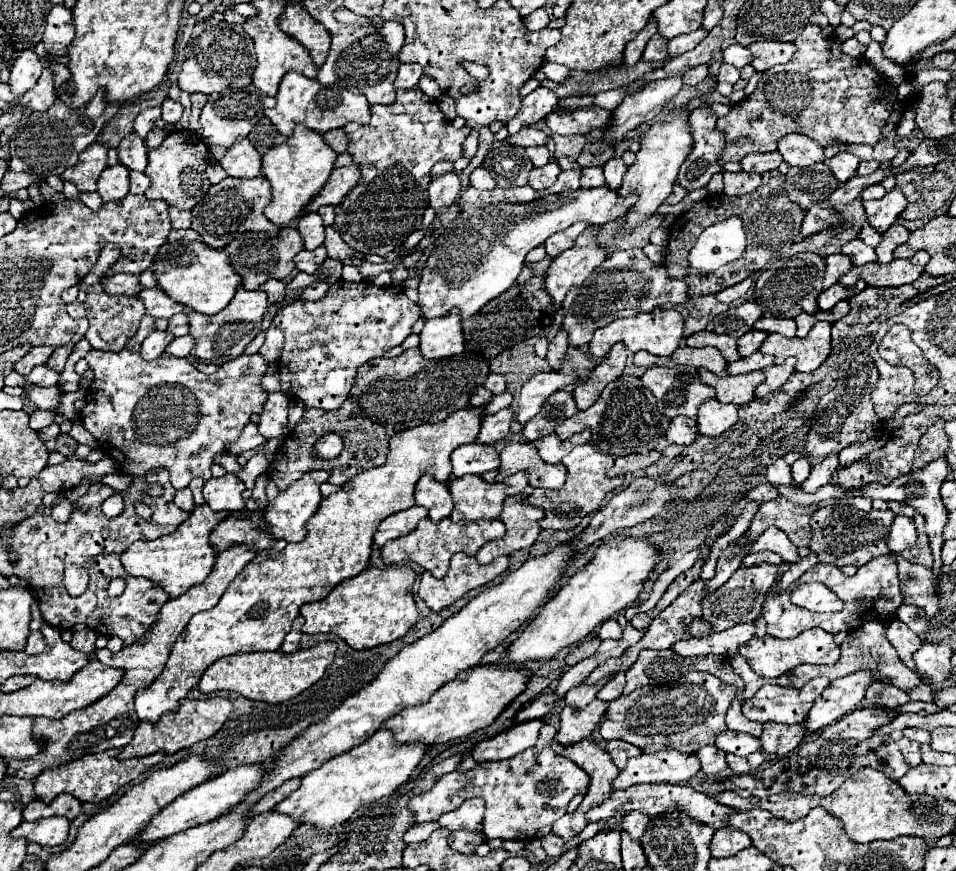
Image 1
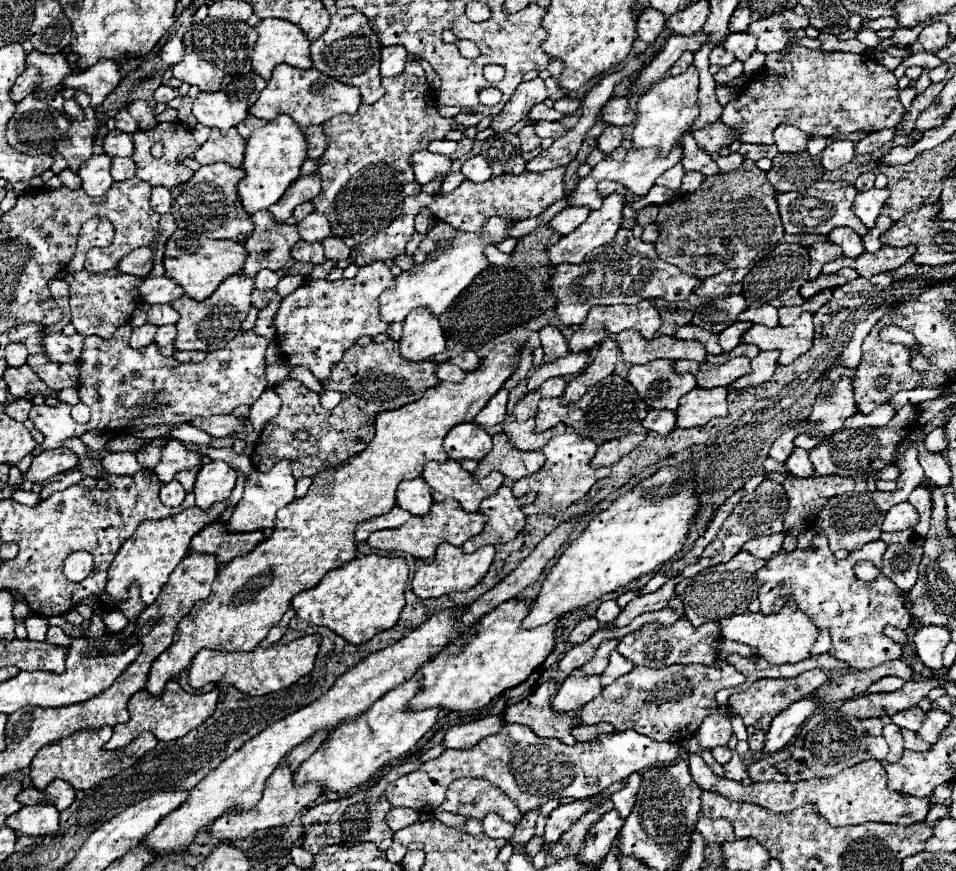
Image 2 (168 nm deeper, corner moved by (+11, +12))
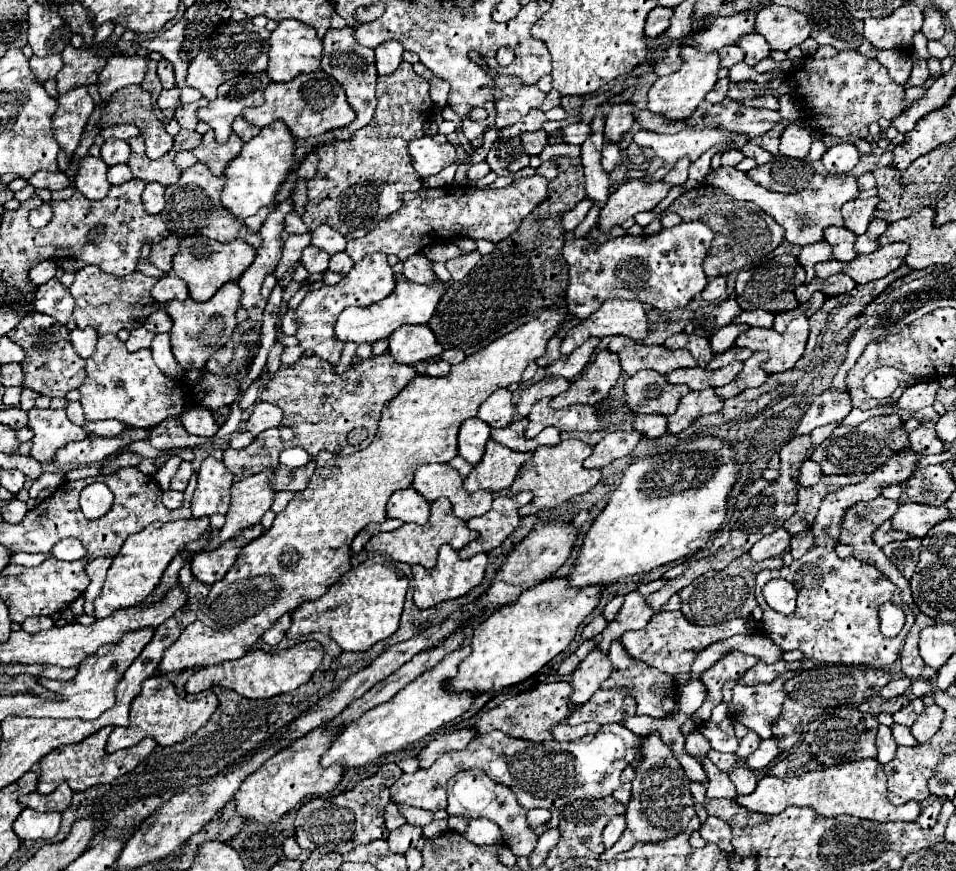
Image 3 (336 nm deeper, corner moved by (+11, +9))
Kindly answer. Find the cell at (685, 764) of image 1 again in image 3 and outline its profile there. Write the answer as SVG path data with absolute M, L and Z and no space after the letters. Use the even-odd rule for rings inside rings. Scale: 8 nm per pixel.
M604 725L596 735L588 735L576 741L526 741L512 739L500 731L490 731L488 735L478 735L466 749L444 753L430 769L418 769L408 775L402 773L390 787L390 797L398 805L420 807L428 811L446 809L446 783L460 771L480 769L494 783L508 785L518 803L524 809L560 809L576 799L604 799L620 787L620 775L624 767L640 761L640 737L632 735L624 725Z

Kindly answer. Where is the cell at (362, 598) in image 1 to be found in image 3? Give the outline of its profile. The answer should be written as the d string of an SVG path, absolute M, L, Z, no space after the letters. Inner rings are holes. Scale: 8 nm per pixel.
M372 557L358 567L352 567L344 577L326 589L320 599L304 601L292 611L292 627L286 637L298 639L302 635L320 631L330 635L346 651L368 651L374 643L396 633L404 607L408 579L388 567L382 557Z

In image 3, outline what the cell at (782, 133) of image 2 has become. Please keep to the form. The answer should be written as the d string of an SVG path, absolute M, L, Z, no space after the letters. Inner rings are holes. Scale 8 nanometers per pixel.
M790 125L784 129L780 137L780 155L794 157L794 159L804 159L808 155L812 143L812 135L808 129L800 125Z

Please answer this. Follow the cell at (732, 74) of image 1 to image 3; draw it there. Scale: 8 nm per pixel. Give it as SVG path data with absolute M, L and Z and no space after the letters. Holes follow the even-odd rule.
M728 45L728 47L722 47L718 51L720 55L720 67L732 67L736 63L740 63L744 59L744 51L736 45Z

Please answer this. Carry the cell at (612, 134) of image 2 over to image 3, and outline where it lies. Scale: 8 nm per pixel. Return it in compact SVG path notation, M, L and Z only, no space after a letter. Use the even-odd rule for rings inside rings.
M624 103L620 107L612 107L612 111L606 117L604 125L604 141L606 143L618 143L624 139L624 135L632 129L632 105Z

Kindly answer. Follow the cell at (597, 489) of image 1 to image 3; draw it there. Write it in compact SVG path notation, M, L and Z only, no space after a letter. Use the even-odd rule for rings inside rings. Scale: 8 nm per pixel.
M568 439L568 441L560 441L558 445L552 445L552 447L540 447L534 453L534 457L522 465L516 481L508 489L508 495L518 495L522 491L534 493L534 499L528 505L520 507L520 517L540 513L544 509L560 507L562 503L570 501L572 497L590 491L602 479L600 471L588 471L582 467L584 459L590 453L592 453L592 447L580 439Z

